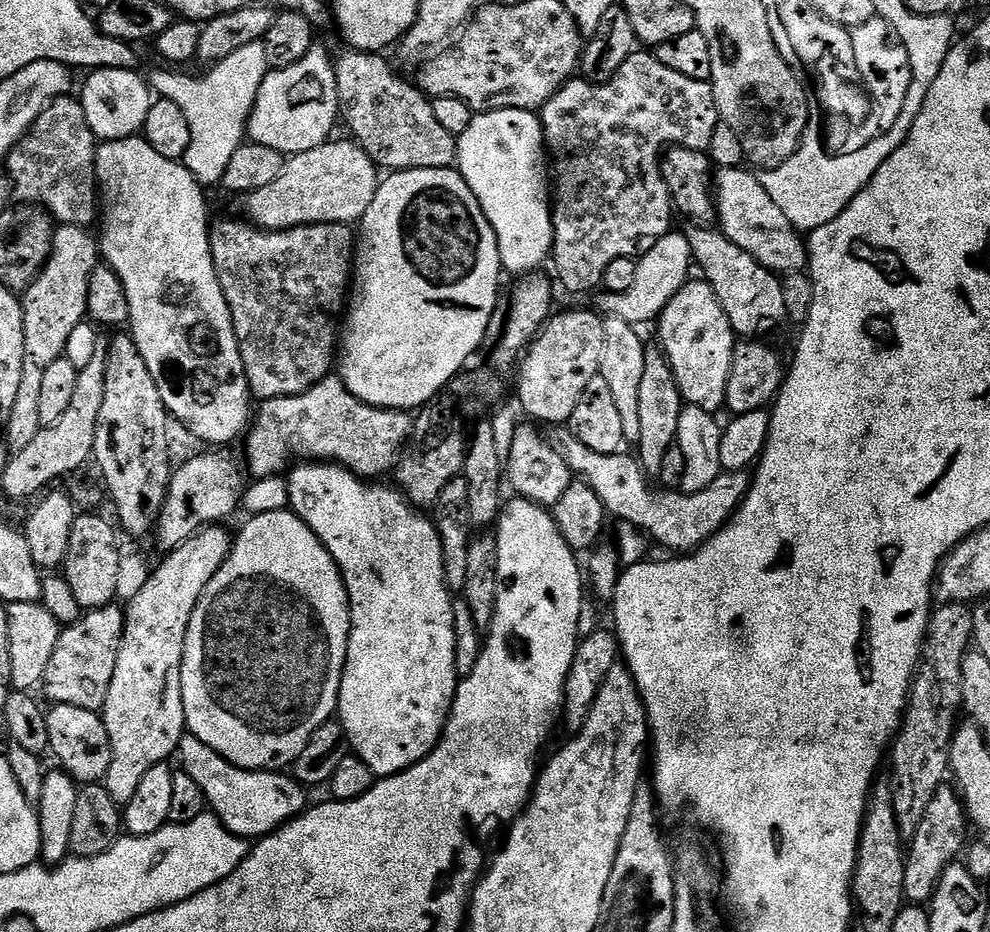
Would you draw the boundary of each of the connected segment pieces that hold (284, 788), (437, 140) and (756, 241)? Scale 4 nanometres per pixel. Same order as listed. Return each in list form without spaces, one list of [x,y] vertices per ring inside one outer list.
[[[185,734],[180,740],[178,757],[180,756],[179,767],[198,786],[202,786],[202,794],[210,809],[211,815],[217,816],[235,836],[245,838],[263,838],[275,832],[278,828],[283,828],[290,820],[296,819],[309,807],[310,801],[306,793],[305,785],[291,775],[285,774],[280,770],[265,770],[263,772],[252,772],[249,768],[235,768],[226,758],[219,756],[206,742],[202,742],[196,736]]]
[[[344,50],[344,53],[339,57],[335,57],[334,63],[336,66],[336,81],[338,82],[338,98],[340,99],[339,115],[348,123],[348,128],[353,132],[355,143],[359,144],[361,148],[367,152],[369,158],[376,163],[381,169],[388,168],[392,172],[405,172],[406,170],[414,170],[415,168],[451,168],[457,163],[456,158],[456,141],[457,137],[450,134],[450,130],[445,130],[439,123],[438,118],[434,114],[434,106],[432,100],[425,96],[420,91],[415,83],[407,84],[390,65],[384,61],[383,55],[375,52],[357,52],[355,50]]]
[[[747,167],[721,168],[714,176],[714,195],[719,231],[734,246],[746,250],[762,266],[777,274],[804,272],[808,268],[806,240],[796,227],[778,210],[778,202],[766,194],[759,175]]]

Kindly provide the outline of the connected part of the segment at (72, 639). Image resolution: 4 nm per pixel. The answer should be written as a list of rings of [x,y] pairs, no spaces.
[[[113,602],[105,608],[85,611],[79,620],[61,631],[42,685],[42,692],[49,696],[52,704],[82,706],[82,710],[91,712],[103,709],[106,694],[110,694],[110,678],[114,678],[124,633],[125,609],[118,605]]]

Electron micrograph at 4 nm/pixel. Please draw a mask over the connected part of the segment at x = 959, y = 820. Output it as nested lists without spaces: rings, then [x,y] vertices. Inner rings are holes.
[[[945,782],[941,784],[938,790],[934,790],[934,798],[930,798],[930,806],[926,806],[926,814],[922,814],[922,822],[918,822],[918,830],[910,837],[912,849],[909,847],[906,852],[904,862],[904,898],[909,905],[924,906],[931,901],[942,874],[959,857],[956,855],[963,850],[964,843],[968,840],[968,832],[970,833],[970,821],[959,791],[951,783]]]

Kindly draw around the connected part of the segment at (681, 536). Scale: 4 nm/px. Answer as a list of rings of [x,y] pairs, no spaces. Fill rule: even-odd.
[[[567,430],[561,432],[558,447],[564,453],[565,462],[571,466],[573,473],[583,483],[589,484],[596,491],[598,498],[602,498],[605,513],[609,517],[617,516],[617,521],[633,524],[635,528],[639,528],[651,539],[653,536],[662,547],[669,548],[672,551],[669,553],[672,554],[691,554],[697,548],[702,547],[719,528],[724,527],[731,520],[732,515],[736,513],[736,509],[740,507],[748,492],[750,476],[747,471],[721,471],[720,476],[714,478],[714,482],[710,482],[710,486],[706,486],[706,490],[690,493],[683,490],[659,490],[660,492],[655,492],[652,489],[653,481],[635,455],[624,456],[623,451],[614,454],[594,454],[594,450],[590,450],[590,446],[582,446],[582,442],[578,442],[578,438],[574,438],[571,432]]]

